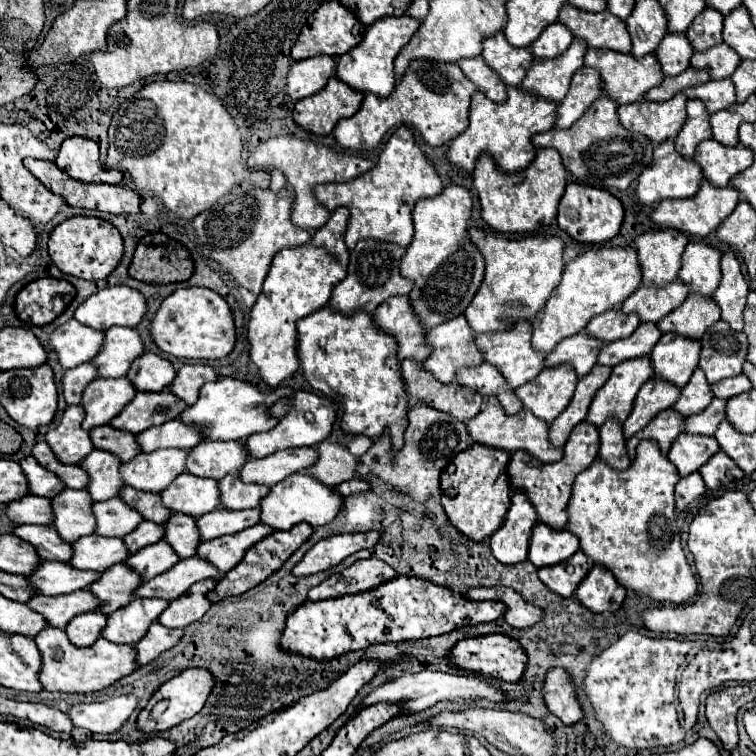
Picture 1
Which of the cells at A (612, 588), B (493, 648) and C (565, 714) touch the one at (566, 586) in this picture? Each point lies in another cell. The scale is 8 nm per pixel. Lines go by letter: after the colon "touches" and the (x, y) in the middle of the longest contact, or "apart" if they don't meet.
A: touches (582, 579)
B: apart
C: apart

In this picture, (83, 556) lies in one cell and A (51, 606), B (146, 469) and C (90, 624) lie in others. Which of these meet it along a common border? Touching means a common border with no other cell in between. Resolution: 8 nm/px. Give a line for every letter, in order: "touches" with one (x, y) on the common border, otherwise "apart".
A: apart
B: apart
C: apart

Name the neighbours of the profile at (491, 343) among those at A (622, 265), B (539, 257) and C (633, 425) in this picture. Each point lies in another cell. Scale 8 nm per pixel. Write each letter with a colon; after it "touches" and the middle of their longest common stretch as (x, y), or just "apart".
A: touches (531, 342)
B: touches (505, 330)
C: apart

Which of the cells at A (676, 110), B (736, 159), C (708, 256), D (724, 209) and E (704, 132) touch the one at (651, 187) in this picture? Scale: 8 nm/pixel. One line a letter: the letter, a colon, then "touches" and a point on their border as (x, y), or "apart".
A: touches (664, 140)
B: touches (699, 167)
C: apart
D: touches (680, 198)
E: touches (679, 152)

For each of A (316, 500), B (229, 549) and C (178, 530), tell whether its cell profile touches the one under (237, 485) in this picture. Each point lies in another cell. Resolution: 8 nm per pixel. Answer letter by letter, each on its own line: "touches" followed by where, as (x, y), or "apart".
A: touches (264, 497)
B: apart
C: apart

